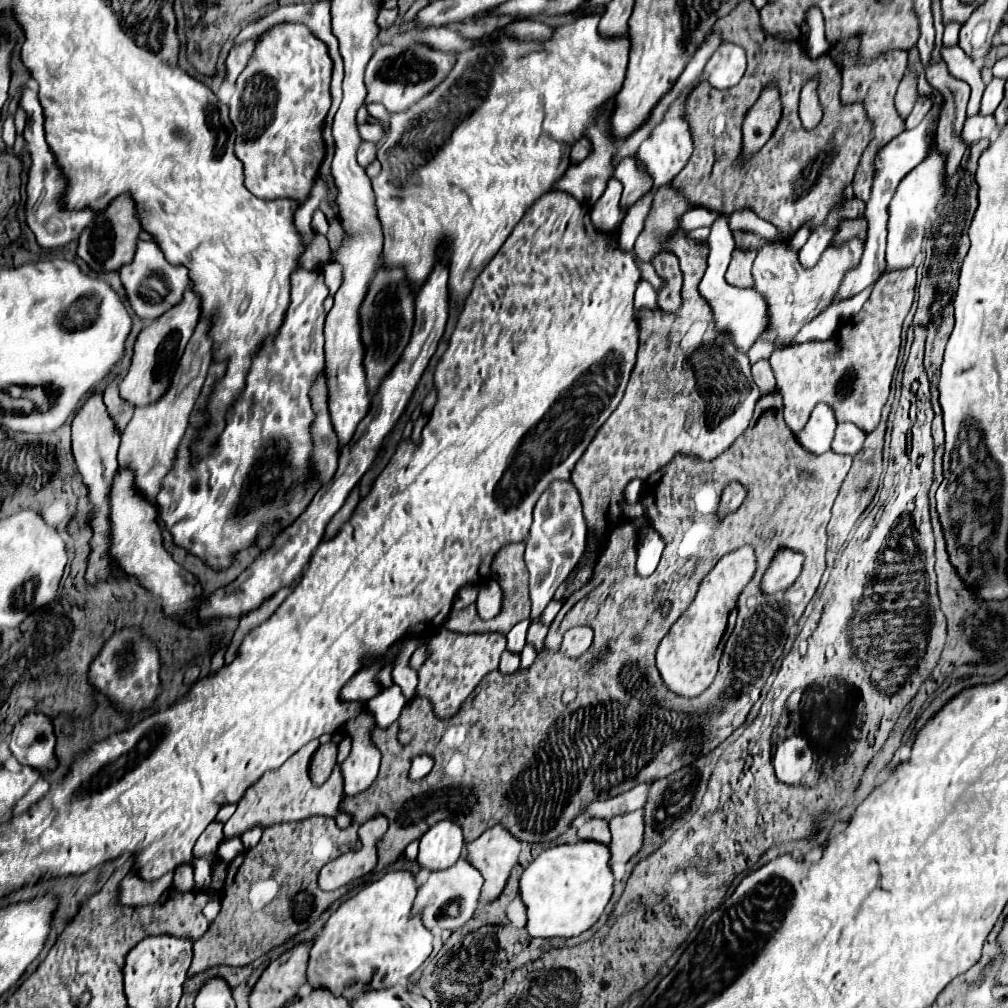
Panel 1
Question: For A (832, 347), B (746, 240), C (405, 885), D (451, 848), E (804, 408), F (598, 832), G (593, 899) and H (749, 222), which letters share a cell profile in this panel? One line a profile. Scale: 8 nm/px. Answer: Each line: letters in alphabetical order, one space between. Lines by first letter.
A E
B
C
D
F
G
H

